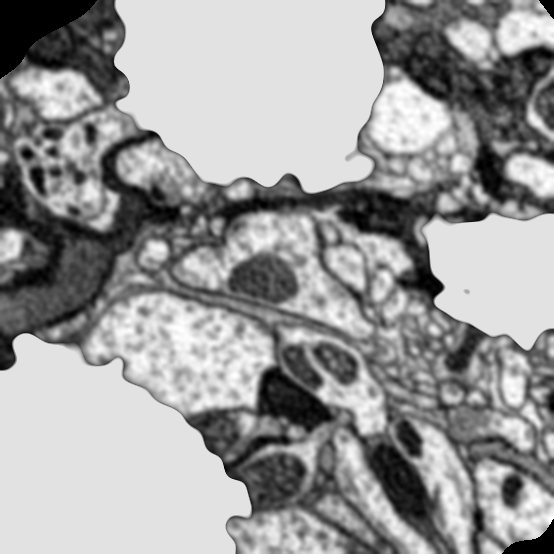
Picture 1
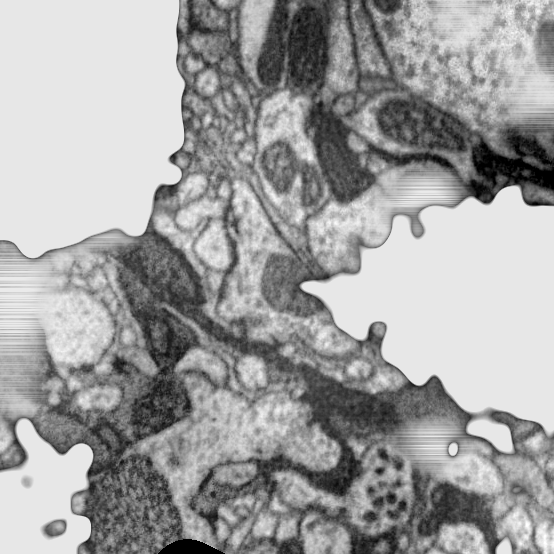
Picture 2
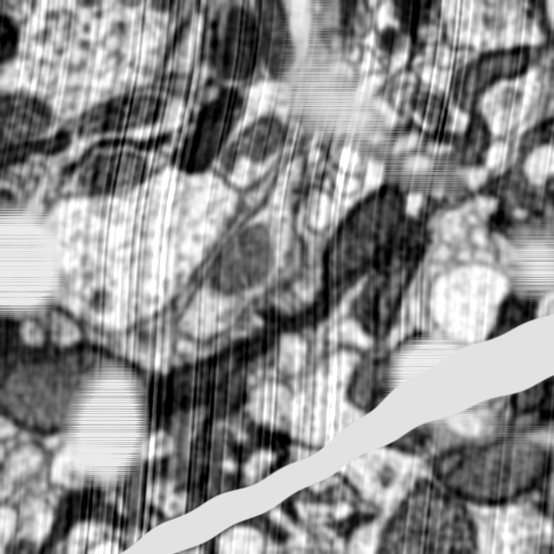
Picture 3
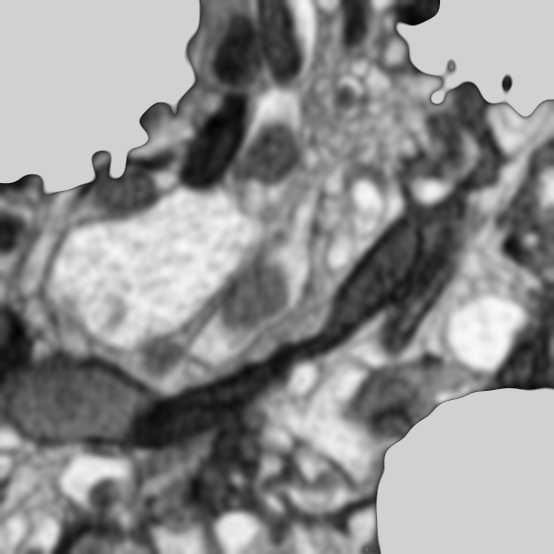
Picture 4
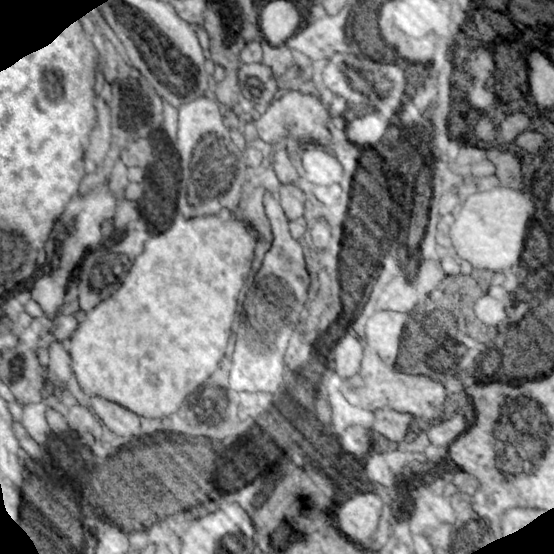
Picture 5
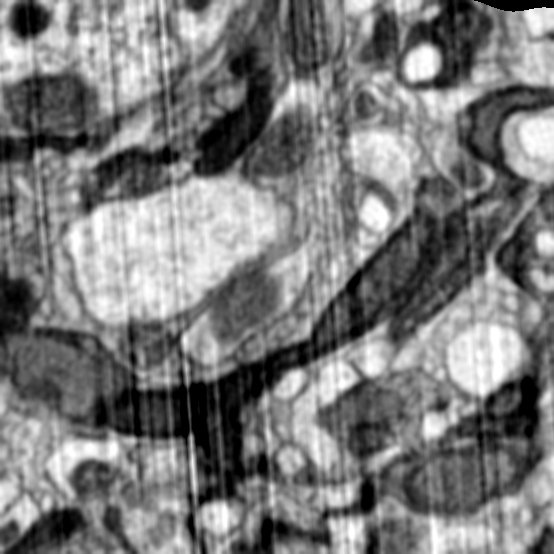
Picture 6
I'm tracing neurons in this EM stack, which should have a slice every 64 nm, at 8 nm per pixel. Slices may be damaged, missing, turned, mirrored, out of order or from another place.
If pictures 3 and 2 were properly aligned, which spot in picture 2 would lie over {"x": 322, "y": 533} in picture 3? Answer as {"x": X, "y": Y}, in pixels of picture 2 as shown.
{"x": 236, "y": 524}

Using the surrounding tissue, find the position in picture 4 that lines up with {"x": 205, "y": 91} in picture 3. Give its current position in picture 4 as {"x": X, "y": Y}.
{"x": 209, "y": 98}

